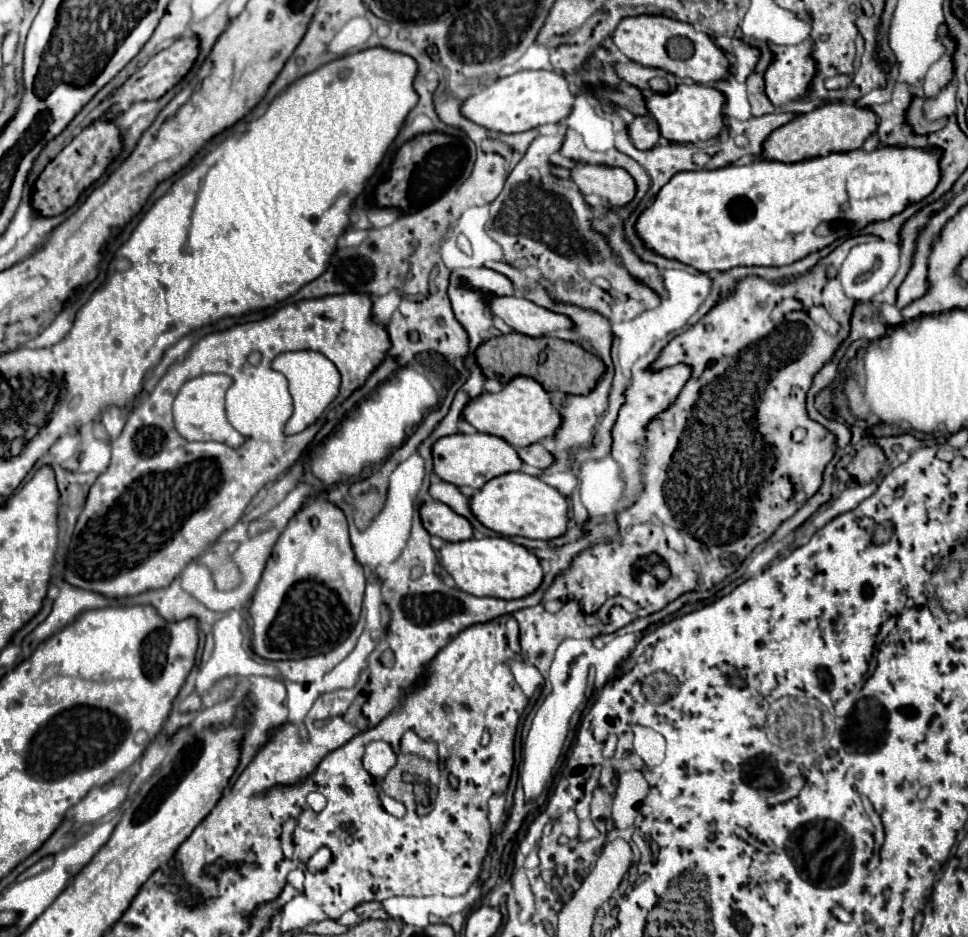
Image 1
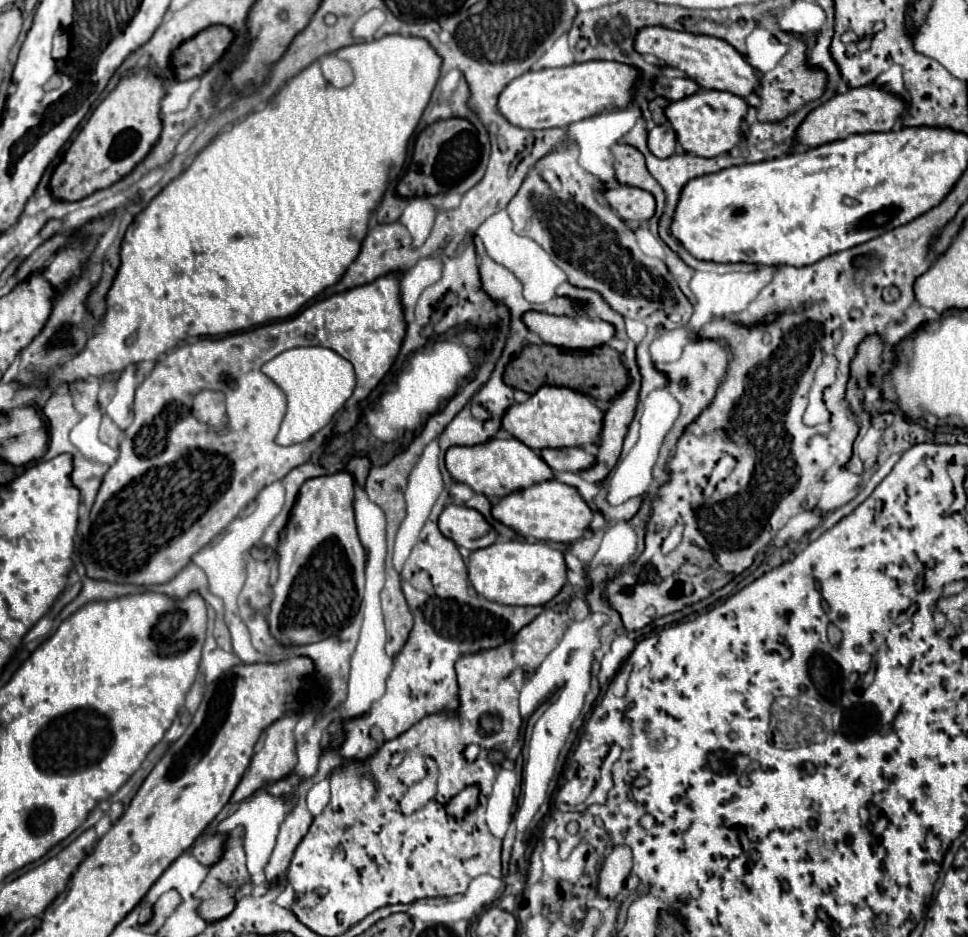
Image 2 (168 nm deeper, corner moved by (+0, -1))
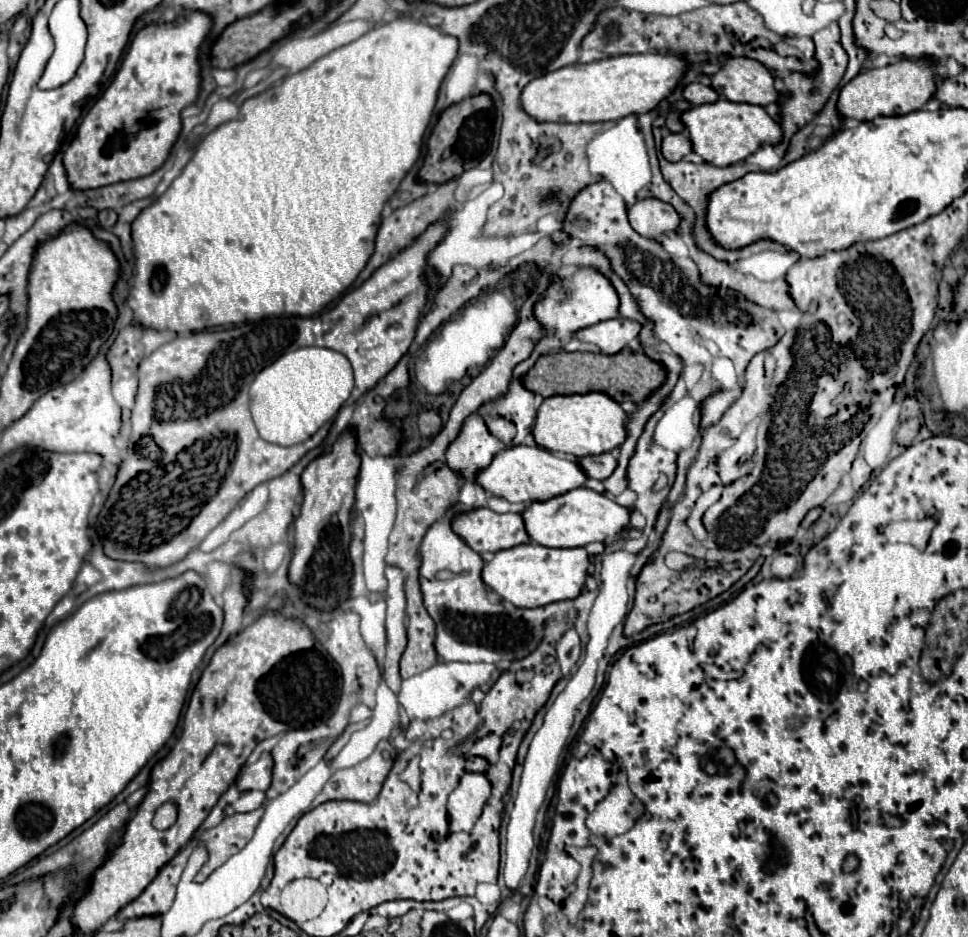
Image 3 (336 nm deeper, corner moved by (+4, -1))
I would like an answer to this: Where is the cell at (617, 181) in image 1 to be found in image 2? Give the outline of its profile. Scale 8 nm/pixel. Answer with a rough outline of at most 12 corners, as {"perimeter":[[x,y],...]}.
{"perimeter":[[637,187],[607,189],[625,221],[649,221],[655,197]]}

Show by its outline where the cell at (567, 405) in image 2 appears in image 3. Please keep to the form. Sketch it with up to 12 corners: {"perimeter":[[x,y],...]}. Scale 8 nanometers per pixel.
{"perimeter":[[605,393],[535,394],[533,439],[599,455],[625,441],[627,413]]}

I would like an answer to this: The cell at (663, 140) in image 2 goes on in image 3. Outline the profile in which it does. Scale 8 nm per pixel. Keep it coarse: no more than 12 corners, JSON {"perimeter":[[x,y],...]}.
{"perimeter":[[687,131],[669,133],[661,141],[667,161],[691,151]]}

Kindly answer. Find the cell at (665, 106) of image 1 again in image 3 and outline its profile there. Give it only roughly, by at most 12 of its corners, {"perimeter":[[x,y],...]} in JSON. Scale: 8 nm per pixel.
{"perimeter":[[717,99],[681,115],[693,151],[725,167],[781,141],[763,107]]}

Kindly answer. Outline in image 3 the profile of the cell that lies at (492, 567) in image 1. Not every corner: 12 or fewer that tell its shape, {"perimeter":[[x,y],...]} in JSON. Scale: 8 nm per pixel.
{"perimeter":[[501,549],[481,577],[515,607],[575,599],[585,549]]}

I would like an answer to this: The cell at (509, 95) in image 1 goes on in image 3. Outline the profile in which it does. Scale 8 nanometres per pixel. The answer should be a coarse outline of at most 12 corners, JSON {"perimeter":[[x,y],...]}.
{"perimeter":[[659,53],[567,65],[529,81],[541,123],[655,109],[687,63]]}

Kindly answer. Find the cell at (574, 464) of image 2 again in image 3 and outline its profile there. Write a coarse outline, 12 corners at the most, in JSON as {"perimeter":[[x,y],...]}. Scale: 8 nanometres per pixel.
{"perimeter":[[611,453],[581,457],[577,465],[591,479],[607,479],[617,461]]}

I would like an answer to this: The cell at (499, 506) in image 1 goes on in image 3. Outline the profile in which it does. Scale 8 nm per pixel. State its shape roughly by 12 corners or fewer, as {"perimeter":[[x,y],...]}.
{"perimeter":[[587,487],[521,511],[531,541],[613,541],[625,507]]}

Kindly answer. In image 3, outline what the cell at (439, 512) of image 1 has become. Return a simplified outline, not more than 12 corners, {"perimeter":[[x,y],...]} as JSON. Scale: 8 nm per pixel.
{"perimeter":[[487,507],[455,515],[473,551],[527,543],[519,513]]}

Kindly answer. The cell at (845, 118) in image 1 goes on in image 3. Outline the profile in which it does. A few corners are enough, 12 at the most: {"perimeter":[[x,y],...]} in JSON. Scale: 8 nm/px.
{"perimeter":[[901,59],[861,71],[839,93],[843,119],[921,109],[931,63]]}

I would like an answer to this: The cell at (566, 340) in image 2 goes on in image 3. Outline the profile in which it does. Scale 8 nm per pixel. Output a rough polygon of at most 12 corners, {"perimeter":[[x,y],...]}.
{"perimeter":[[615,317],[575,339],[593,343],[605,355],[619,353],[637,339],[639,325]]}

